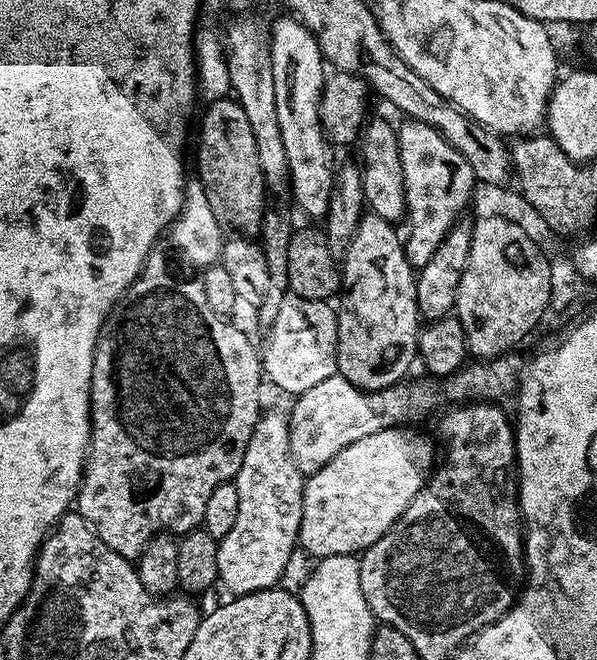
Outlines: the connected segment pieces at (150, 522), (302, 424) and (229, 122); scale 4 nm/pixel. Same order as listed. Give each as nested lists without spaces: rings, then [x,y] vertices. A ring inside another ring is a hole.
[[[157,242],[150,250],[150,254],[146,258],[146,262],[142,266],[142,270],[138,274],[138,278],[125,290],[120,301],[112,307],[112,312],[104,320],[104,329],[100,331],[100,337],[96,343],[96,353],[94,354],[94,370],[92,371],[92,381],[90,382],[90,398],[92,399],[92,441],[88,444],[88,456],[84,459],[84,477],[80,479],[80,491],[76,494],[75,511],[80,513],[81,518],[95,530],[96,536],[102,538],[102,542],[106,542],[106,546],[110,546],[110,550],[114,550],[118,554],[122,554],[127,560],[135,561],[141,550],[146,546],[146,542],[150,542],[152,536],[165,531],[169,534],[183,534],[185,532],[193,532],[194,529],[201,527],[203,522],[203,514],[206,509],[206,502],[210,499],[210,494],[218,489],[218,486],[235,481],[238,470],[242,466],[242,458],[246,458],[246,446],[252,437],[252,431],[256,428],[256,422],[262,415],[262,407],[260,408],[260,380],[262,384],[262,356],[252,345],[252,340],[240,328],[235,328],[231,323],[231,319],[214,314],[214,310],[210,310],[210,302],[206,302],[206,290],[204,289],[203,279],[198,278],[197,273],[182,259],[179,251],[171,243]]]
[[[512,352],[490,361],[474,363],[476,364],[467,365],[446,379],[408,380],[374,392],[356,388],[339,373],[318,382],[313,389],[298,396],[293,401],[292,410],[288,412],[292,461],[301,475],[309,476],[351,443],[380,430],[416,422],[412,420],[418,420],[432,411],[435,413],[448,403],[465,403],[468,399],[486,402],[502,400],[502,397],[517,387],[524,368],[523,359],[520,360]]]
[[[235,98],[209,103],[200,120],[200,149],[196,152],[195,175],[205,188],[214,216],[225,229],[249,238],[255,237],[264,221],[266,185],[258,162],[254,130],[246,119],[246,110]]]

